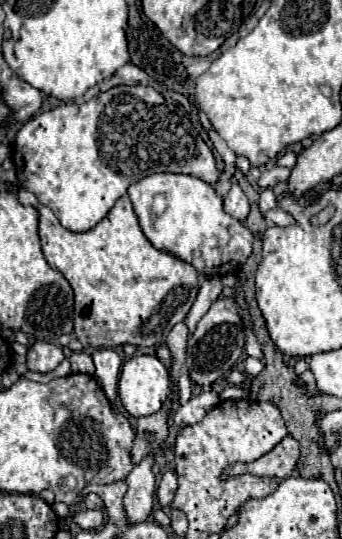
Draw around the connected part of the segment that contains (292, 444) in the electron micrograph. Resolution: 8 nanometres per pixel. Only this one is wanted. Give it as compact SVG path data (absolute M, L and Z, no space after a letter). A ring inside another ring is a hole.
M287 434L271 452L267 452L265 456L261 456L251 464L235 464L223 474L223 478L251 472L255 476L269 476L269 478L283 480L291 476L291 472L297 466L297 460L299 460L299 442L291 434Z

